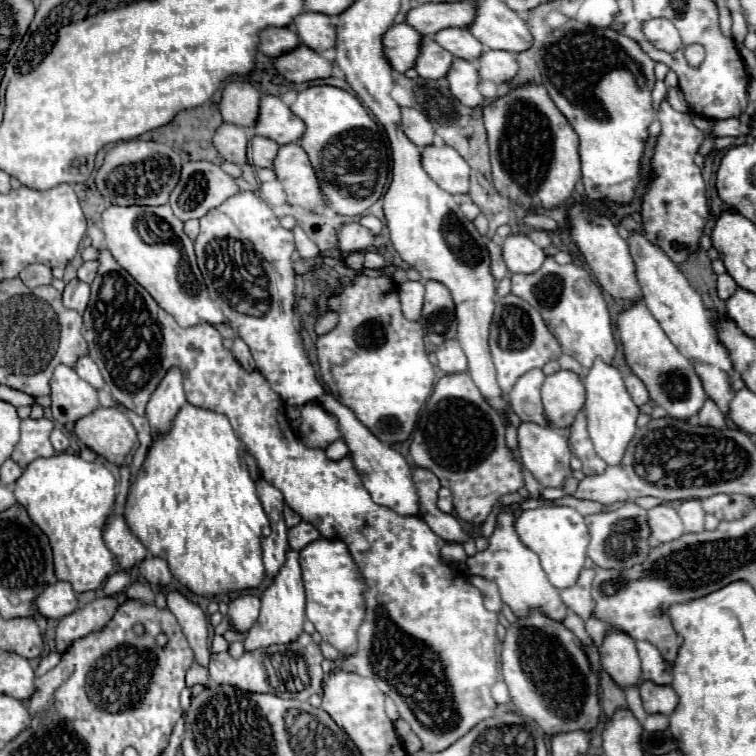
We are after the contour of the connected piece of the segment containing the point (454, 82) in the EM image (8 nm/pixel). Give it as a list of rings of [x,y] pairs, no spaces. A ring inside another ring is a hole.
[[[456,59],[446,75],[448,87],[452,95],[468,107],[476,107],[484,101],[484,97],[478,91],[478,65],[474,61]]]

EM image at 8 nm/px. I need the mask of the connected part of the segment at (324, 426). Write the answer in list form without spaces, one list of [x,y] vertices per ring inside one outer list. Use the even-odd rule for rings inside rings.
[[[306,405],[306,409],[302,409],[298,433],[306,447],[326,449],[338,439],[338,425],[334,425],[334,417],[330,417],[330,413],[322,413],[318,405]]]

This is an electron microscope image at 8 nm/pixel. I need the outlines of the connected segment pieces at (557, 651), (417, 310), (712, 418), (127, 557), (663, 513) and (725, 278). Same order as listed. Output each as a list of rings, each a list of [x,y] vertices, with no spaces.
[[[542,611],[520,617],[506,631],[500,661],[512,703],[520,713],[534,719],[544,733],[556,735],[598,725],[598,675],[592,671],[578,637],[560,621],[546,617]]]
[[[406,281],[398,287],[402,313],[410,321],[418,321],[424,305],[424,281]]]
[[[710,397],[704,401],[698,417],[700,417],[700,423],[702,423],[702,425],[710,425],[710,427],[716,427],[716,429],[722,427],[724,421],[726,421],[724,413],[720,411],[720,407],[718,407]]]
[[[110,515],[104,525],[104,541],[106,547],[116,555],[122,569],[130,569],[146,557],[146,547],[142,541],[130,531],[122,515]]]
[[[658,505],[648,511],[646,517],[648,529],[650,529],[650,541],[652,543],[666,543],[672,541],[674,537],[680,537],[684,533],[682,521],[670,505]]]
[[[722,273],[722,275],[718,277],[718,297],[720,297],[720,299],[726,301],[736,289],[738,289],[738,285],[736,285],[736,281],[734,281],[728,273]]]

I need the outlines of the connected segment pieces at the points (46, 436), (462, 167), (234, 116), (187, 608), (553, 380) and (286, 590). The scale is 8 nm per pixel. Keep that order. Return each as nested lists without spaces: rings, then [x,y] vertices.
[[[26,417],[22,425],[20,441],[16,443],[10,459],[18,463],[22,469],[38,457],[52,457],[56,451],[50,443],[50,433],[54,429],[54,421],[48,417],[32,419]]]
[[[426,145],[420,149],[422,167],[448,193],[468,193],[470,167],[450,145]]]
[[[246,81],[226,83],[220,99],[220,113],[226,123],[252,127],[258,117],[260,93]]]
[[[170,591],[166,595],[166,599],[168,599],[168,609],[176,615],[176,619],[180,623],[190,647],[194,649],[196,661],[200,665],[208,665],[210,649],[208,649],[208,621],[206,621],[206,613],[200,609],[200,605],[190,601],[180,591]]]
[[[556,371],[546,377],[542,387],[542,403],[552,427],[570,427],[576,413],[584,407],[586,389],[582,377],[572,371]]]
[[[288,549],[286,551],[286,561],[280,567],[280,571],[274,575],[272,583],[266,587],[262,593],[262,609],[258,623],[248,631],[244,647],[258,649],[266,645],[278,645],[278,643],[290,643],[298,633],[302,633],[302,623],[304,623],[304,587],[302,587],[302,575],[300,575],[300,563],[298,563],[298,551]]]

